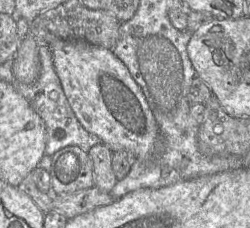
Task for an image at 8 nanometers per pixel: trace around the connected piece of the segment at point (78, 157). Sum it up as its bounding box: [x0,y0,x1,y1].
[51,146,95,195]

